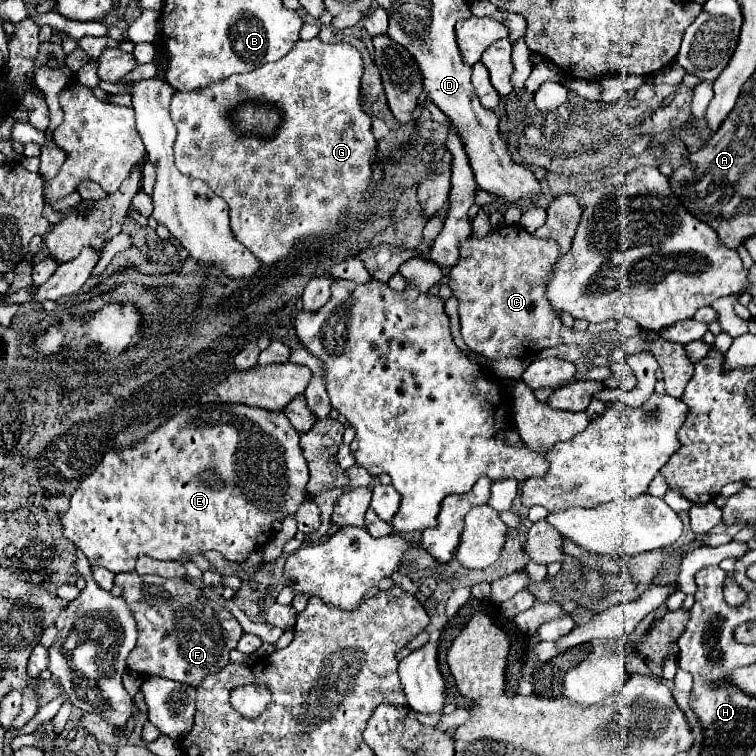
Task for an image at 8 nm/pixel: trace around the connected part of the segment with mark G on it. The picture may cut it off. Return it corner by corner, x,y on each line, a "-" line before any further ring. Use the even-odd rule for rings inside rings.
318,37
310,39
310,41
298,41
280,61
276,63
266,63
250,73
244,75
232,75
226,81
214,83
208,89
198,89
198,91
190,91
190,93
180,93
176,91
172,95
172,103
170,103
170,117
178,129
178,137
174,143
174,163
176,167
180,167
180,171
184,175
202,179
204,183
208,183
212,187
214,193
218,193
228,205
230,205
230,227
234,237
248,247
262,263
274,263
282,257
288,257
296,245
298,239
304,239
308,235
316,235
316,237
324,237
330,231
336,231
338,227
342,227
348,219
358,221
358,215
372,215
374,207
372,203
364,201
364,195
370,191
370,175
372,175
372,153
376,153
376,139
372,135
372,119
368,113
362,111
362,99
360,99
360,77
362,77
362,57
358,53
356,47
352,47
350,43
322,43
-
250,99
260,99
264,103
270,105
278,105
280,113
282,113
282,123
276,129
274,137
270,139
262,139
256,135
240,135
232,123
232,111

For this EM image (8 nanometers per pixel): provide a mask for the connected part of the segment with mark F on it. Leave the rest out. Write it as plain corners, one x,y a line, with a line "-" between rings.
118,573
116,585
124,587
124,601
132,607
138,623
138,643
128,655
128,667
140,675
160,675
188,685
200,685
204,677
218,673
230,663
228,653
244,635
228,607
208,599
188,579
166,579
160,575

